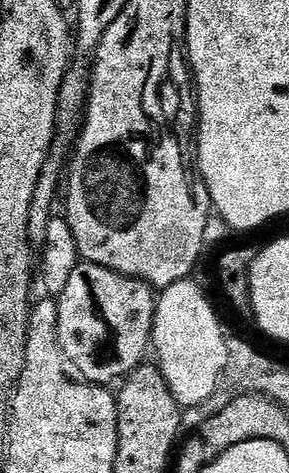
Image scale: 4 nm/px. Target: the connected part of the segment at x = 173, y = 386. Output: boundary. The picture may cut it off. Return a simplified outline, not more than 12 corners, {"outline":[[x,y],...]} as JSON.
{"outline":[[191,279],[158,294],[153,357],[183,407],[215,396],[227,337]]}

